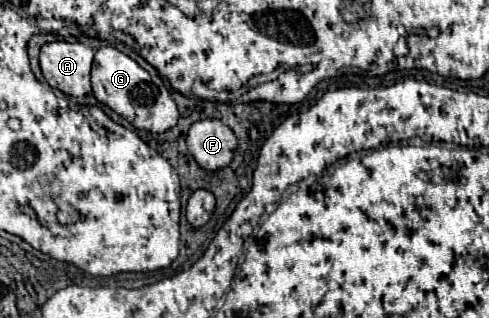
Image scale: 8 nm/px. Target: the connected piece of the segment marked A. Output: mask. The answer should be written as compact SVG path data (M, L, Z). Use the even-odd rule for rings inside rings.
M54 41L40 49L42 75L50 87L60 89L66 95L82 97L92 91L90 67L94 51L82 43Z

